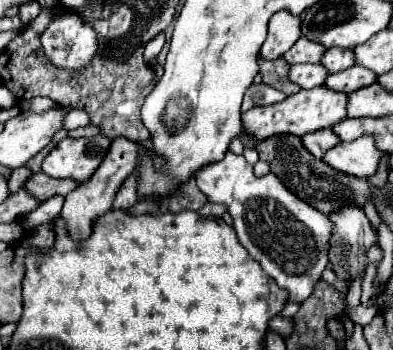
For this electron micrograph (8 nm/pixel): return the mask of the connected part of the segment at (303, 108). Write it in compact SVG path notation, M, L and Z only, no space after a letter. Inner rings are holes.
M324 85L308 89L308 91L298 91L290 97L286 97L280 103L274 105L264 105L264 107L252 107L248 111L242 113L242 129L246 135L250 135L256 141L264 141L268 137L274 135L296 135L302 137L304 133L312 133L324 127L332 127L334 123L346 119L346 103L348 103L348 95L346 93L338 93L332 91Z

